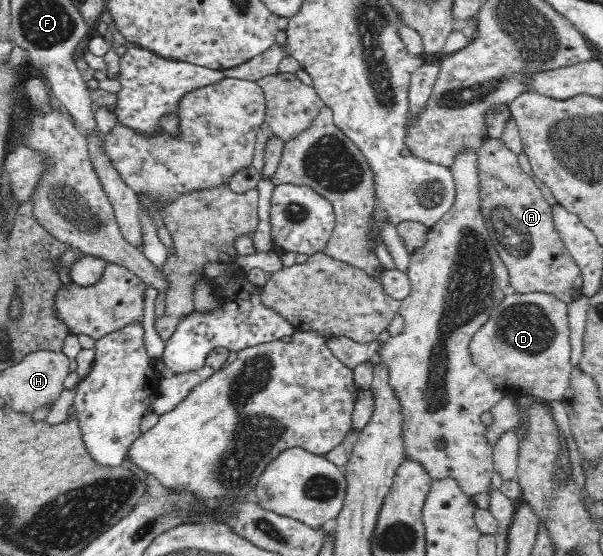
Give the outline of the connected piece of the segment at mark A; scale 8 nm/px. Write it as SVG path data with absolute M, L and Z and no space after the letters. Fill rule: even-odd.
M488 137L477 150L476 171L479 184L479 209L486 228L492 235L497 253L507 266L511 291L528 293L548 293L565 303L576 300L583 294L583 278L580 267L568 252L562 235L553 222L554 207L542 196L533 180L520 169L517 154L508 149L500 138Z

